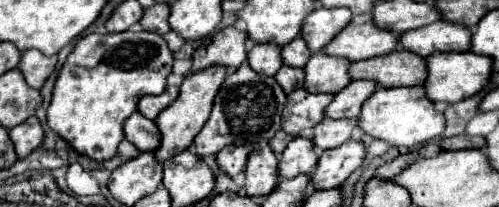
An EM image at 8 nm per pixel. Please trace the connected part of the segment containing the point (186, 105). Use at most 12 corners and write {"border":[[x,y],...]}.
{"border":[[226,68],[184,78],[154,122],[158,162],[190,148],[208,120]]}

